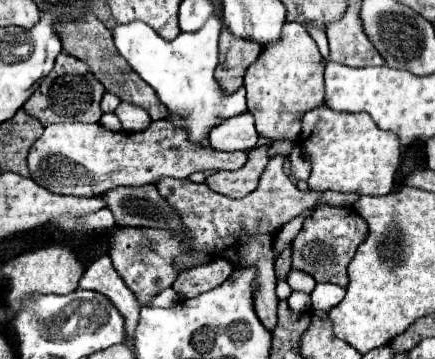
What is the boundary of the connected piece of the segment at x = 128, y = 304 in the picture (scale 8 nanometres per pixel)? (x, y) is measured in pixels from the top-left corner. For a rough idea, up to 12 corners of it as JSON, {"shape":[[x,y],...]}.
{"shape":[[95,258],[81,288],[105,294],[127,320],[133,342],[141,306],[113,268],[111,258]]}

